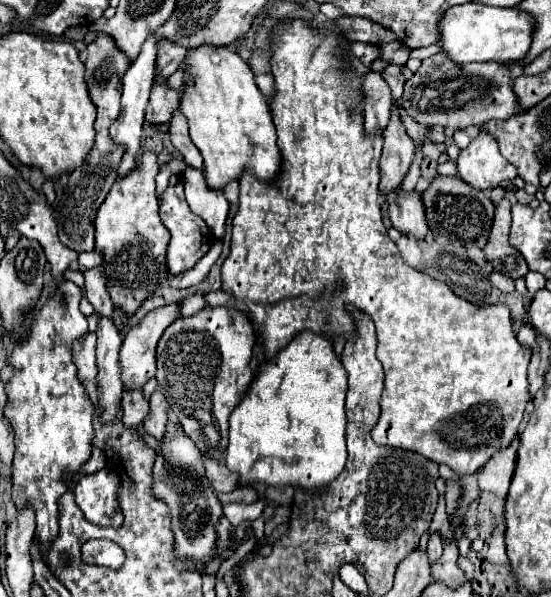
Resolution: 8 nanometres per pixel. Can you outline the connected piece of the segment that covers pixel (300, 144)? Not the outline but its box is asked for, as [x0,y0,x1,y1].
[221,20,531,476]

